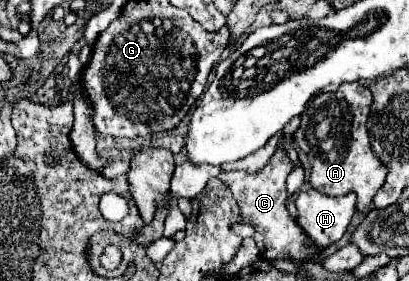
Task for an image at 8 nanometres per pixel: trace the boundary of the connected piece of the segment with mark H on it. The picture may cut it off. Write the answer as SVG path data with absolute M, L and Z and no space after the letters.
M302 190L294 204L298 210L298 224L320 248L338 242L356 214L356 194L334 198L318 190Z

